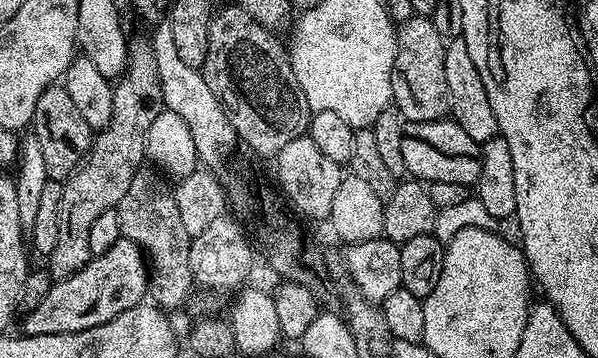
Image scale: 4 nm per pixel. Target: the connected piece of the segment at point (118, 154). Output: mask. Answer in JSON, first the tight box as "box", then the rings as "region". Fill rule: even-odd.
{"box":[46,38,165,280],"region":[[[133,38],[128,44],[128,68],[119,79],[115,80],[112,89],[114,109],[112,116],[103,131],[99,132],[92,140],[92,147],[84,156],[79,167],[63,180],[62,201],[58,204],[58,242],[54,249],[46,256],[46,270],[53,280],[65,279],[78,269],[85,267],[92,259],[90,253],[90,225],[101,213],[117,210],[126,197],[126,189],[130,189],[130,181],[134,181],[134,173],[139,171],[145,162],[145,147],[150,125],[158,117],[160,111],[165,110],[164,98],[162,97],[162,85],[158,77],[158,61],[154,61],[151,42],[147,38]]]}

